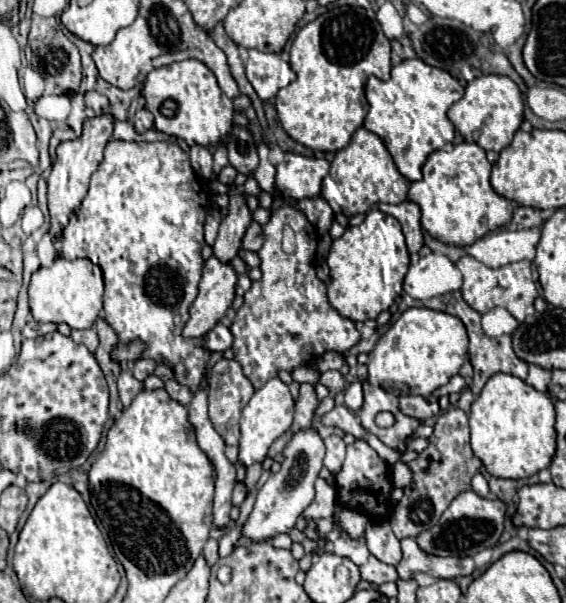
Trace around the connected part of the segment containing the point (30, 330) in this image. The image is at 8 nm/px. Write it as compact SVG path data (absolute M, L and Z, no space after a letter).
M34 319L26 323L26 327L22 329L22 335L24 337L38 337L38 335L44 335L44 333L52 333L56 331L56 325L54 323L36 323Z

